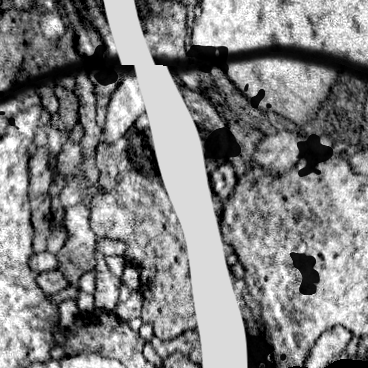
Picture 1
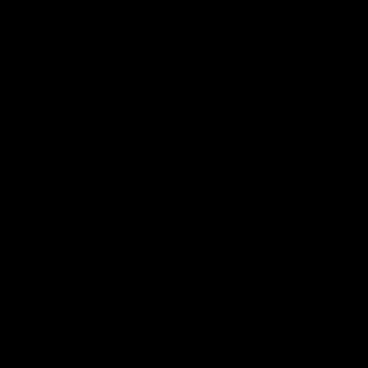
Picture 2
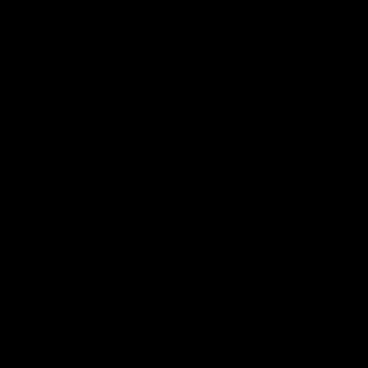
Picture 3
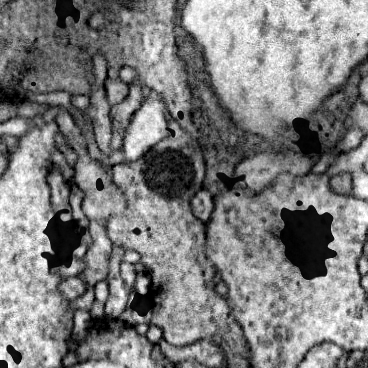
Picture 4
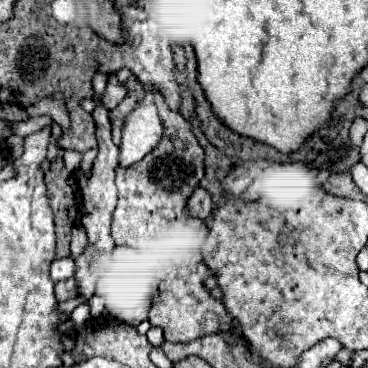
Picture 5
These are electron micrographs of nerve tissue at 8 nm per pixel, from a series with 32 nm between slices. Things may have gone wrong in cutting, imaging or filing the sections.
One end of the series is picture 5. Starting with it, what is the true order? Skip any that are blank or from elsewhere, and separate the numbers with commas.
5, 1, 4

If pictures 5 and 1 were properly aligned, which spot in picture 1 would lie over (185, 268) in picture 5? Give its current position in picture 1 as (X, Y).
(172, 257)

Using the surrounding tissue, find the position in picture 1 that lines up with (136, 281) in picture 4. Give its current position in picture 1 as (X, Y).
(125, 274)

